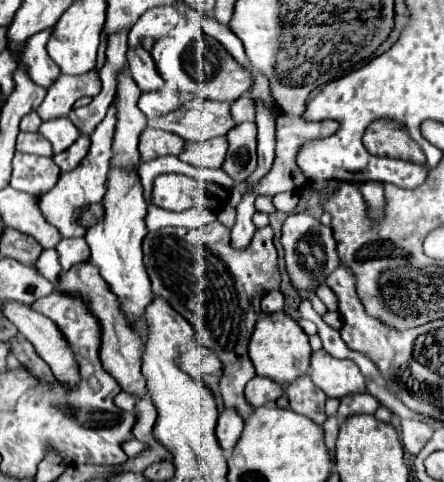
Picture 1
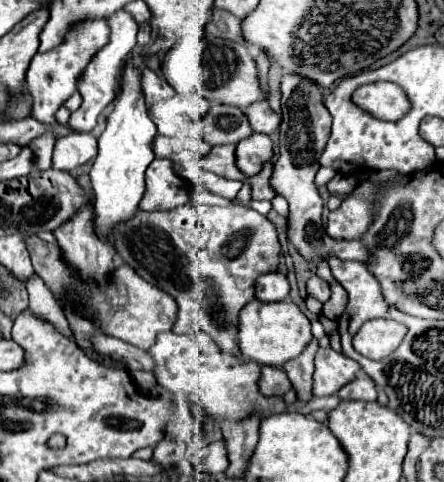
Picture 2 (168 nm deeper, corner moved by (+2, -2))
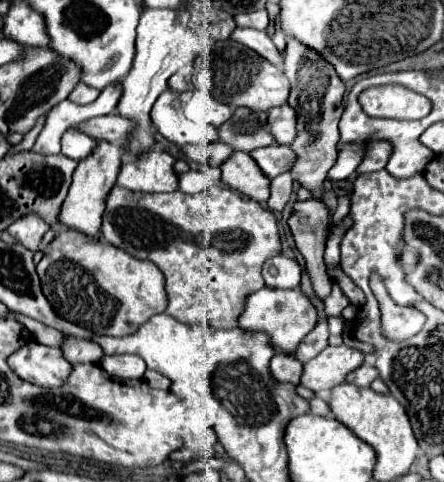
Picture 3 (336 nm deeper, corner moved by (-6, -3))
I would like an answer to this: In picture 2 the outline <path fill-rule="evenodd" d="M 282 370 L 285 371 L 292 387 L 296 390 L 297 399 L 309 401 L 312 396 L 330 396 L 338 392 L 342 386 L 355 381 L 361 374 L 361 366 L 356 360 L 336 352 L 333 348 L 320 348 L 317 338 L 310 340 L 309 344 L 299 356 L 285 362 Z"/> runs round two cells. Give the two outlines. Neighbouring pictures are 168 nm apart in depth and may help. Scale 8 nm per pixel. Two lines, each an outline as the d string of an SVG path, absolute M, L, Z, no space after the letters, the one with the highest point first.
M317 338L311 339L299 356L289 359L282 367L299 400L309 401L312 398L314 359L318 348Z
M318 348L314 359L312 396L330 396L361 374L356 360L333 348Z

